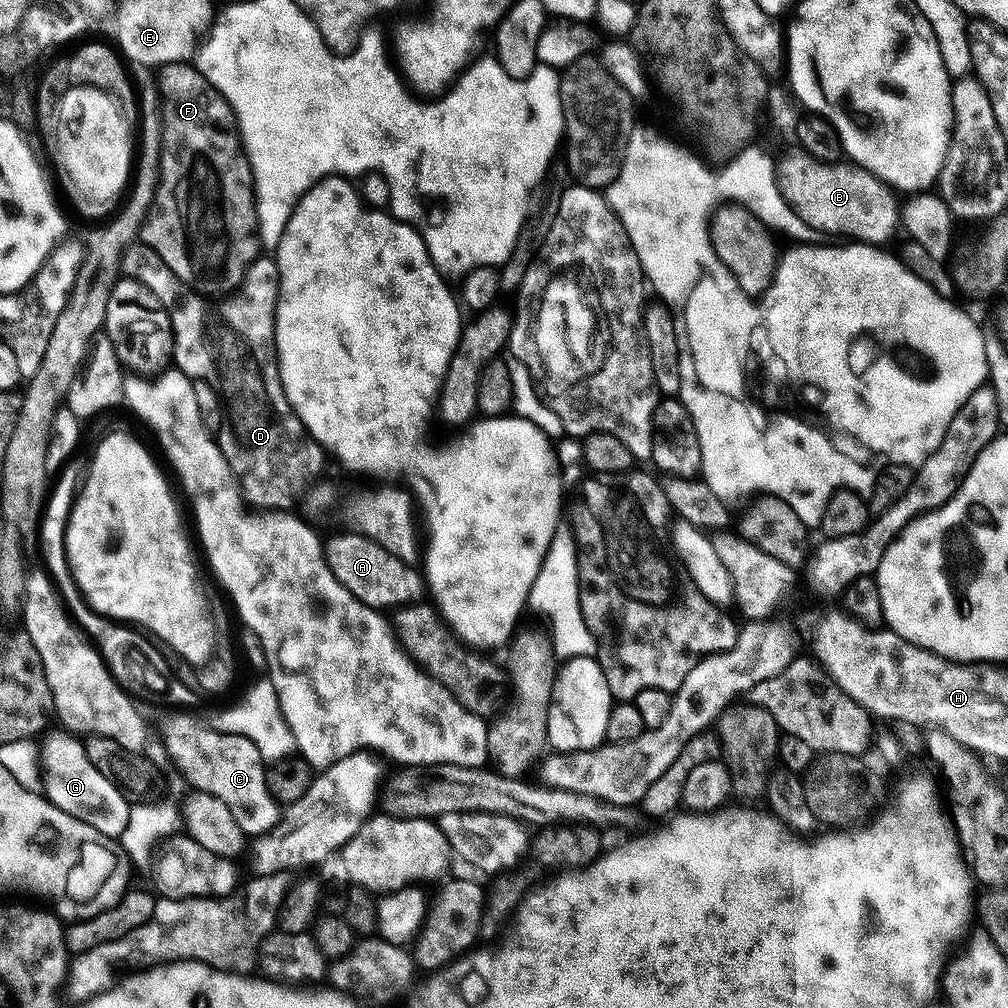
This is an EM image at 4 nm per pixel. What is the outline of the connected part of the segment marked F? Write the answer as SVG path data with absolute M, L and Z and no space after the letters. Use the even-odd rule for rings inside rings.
M188 62L163 65L158 72L158 91L160 93L160 117L164 123L164 137L160 147L160 181L156 187L154 202L140 228L139 239L146 246L150 246L150 250L154 250L154 254L158 254L158 258L162 258L162 262L166 262L166 266L170 266L176 279L184 283L189 289L200 294L209 294L208 292L231 294L244 283L244 276L262 252L260 231L256 221L256 187L252 181L252 167L248 161L248 155L244 153L244 144L240 140L240 130L236 127L236 115L232 112L232 108L226 102L224 95L218 90L214 90L214 86L210 86L206 77Z

